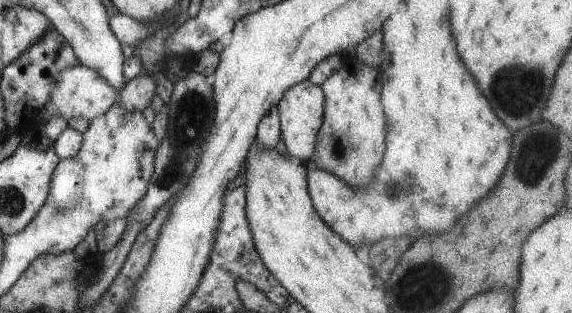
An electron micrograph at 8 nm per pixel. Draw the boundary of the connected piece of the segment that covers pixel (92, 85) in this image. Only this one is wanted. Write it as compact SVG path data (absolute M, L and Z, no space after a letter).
M74 65L72 68L58 72L54 75L54 86L46 104L34 116L39 126L44 124L51 116L61 116L64 120L80 117L90 122L94 117L100 116L117 102L117 92L97 73L97 71L84 65Z

